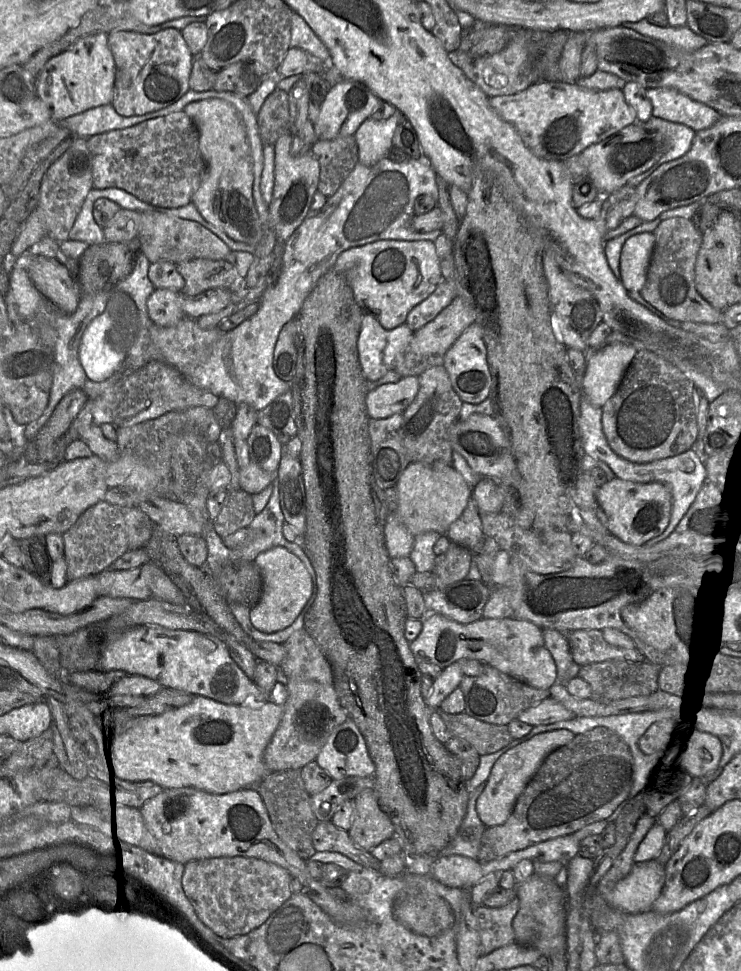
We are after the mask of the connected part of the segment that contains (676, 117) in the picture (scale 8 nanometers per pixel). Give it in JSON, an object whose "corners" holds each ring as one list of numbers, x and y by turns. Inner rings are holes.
{"corners":[[649,88,646,95,652,105,652,115,662,120,685,125,695,132,714,125,722,115,671,88]]}

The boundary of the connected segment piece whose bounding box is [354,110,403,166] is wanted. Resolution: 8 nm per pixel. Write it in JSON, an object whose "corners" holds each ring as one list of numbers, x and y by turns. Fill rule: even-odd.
{"corners":[[396,110,387,120,376,121,369,118,360,125,354,134,358,146,358,163,372,166,388,156,401,115,403,114]]}

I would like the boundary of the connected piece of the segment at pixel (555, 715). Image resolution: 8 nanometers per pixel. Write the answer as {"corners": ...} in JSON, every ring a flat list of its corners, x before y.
{"corners":[[549,697,521,712,517,720,531,726,547,725,564,720,571,720,576,715,563,704]]}

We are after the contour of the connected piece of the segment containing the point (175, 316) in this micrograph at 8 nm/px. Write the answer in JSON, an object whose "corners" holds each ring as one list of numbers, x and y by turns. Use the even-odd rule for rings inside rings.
{"corners":[[157,288,147,299,147,312,158,326,171,327,186,317,182,309,181,292]]}

